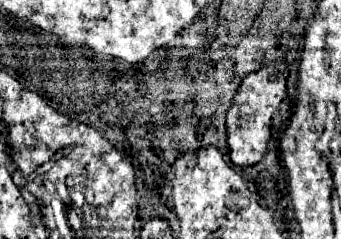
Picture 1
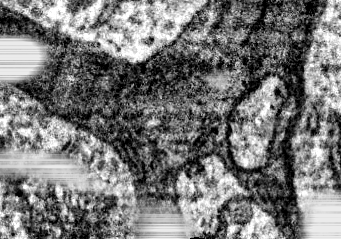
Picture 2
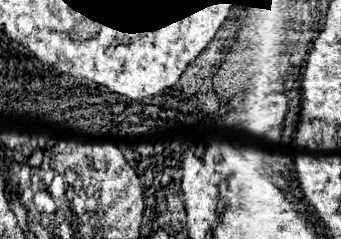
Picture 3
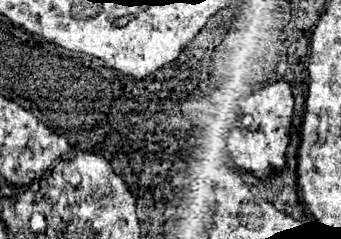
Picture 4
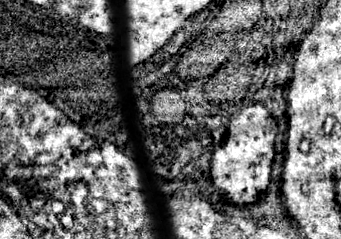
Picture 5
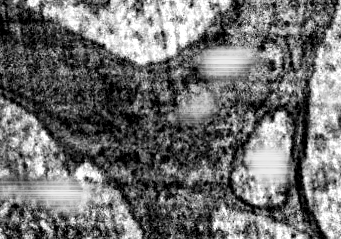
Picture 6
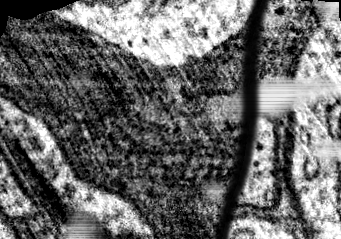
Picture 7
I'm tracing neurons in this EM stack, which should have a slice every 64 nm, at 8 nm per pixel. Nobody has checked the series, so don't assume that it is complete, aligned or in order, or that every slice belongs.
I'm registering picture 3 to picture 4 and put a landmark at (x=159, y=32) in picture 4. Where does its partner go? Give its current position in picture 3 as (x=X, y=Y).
(x=160, y=58)

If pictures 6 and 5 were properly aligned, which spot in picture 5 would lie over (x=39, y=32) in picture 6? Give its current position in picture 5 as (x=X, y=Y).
(x=61, y=27)

